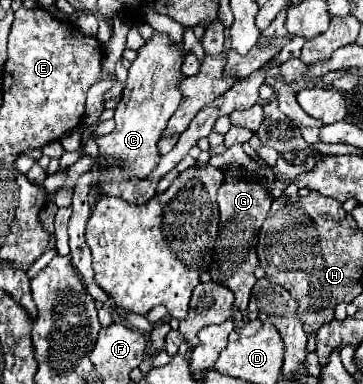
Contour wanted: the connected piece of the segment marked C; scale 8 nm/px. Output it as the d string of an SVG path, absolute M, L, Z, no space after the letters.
M155 33L151 41L147 41L139 49L137 59L129 67L123 99L115 109L117 127L109 135L95 139L99 145L95 165L99 169L119 167L123 171L123 179L145 179L155 169L155 163L159 163L161 159L157 151L157 141L167 127L169 117L179 107L179 79L183 79L179 47L173 45L165 33Z

